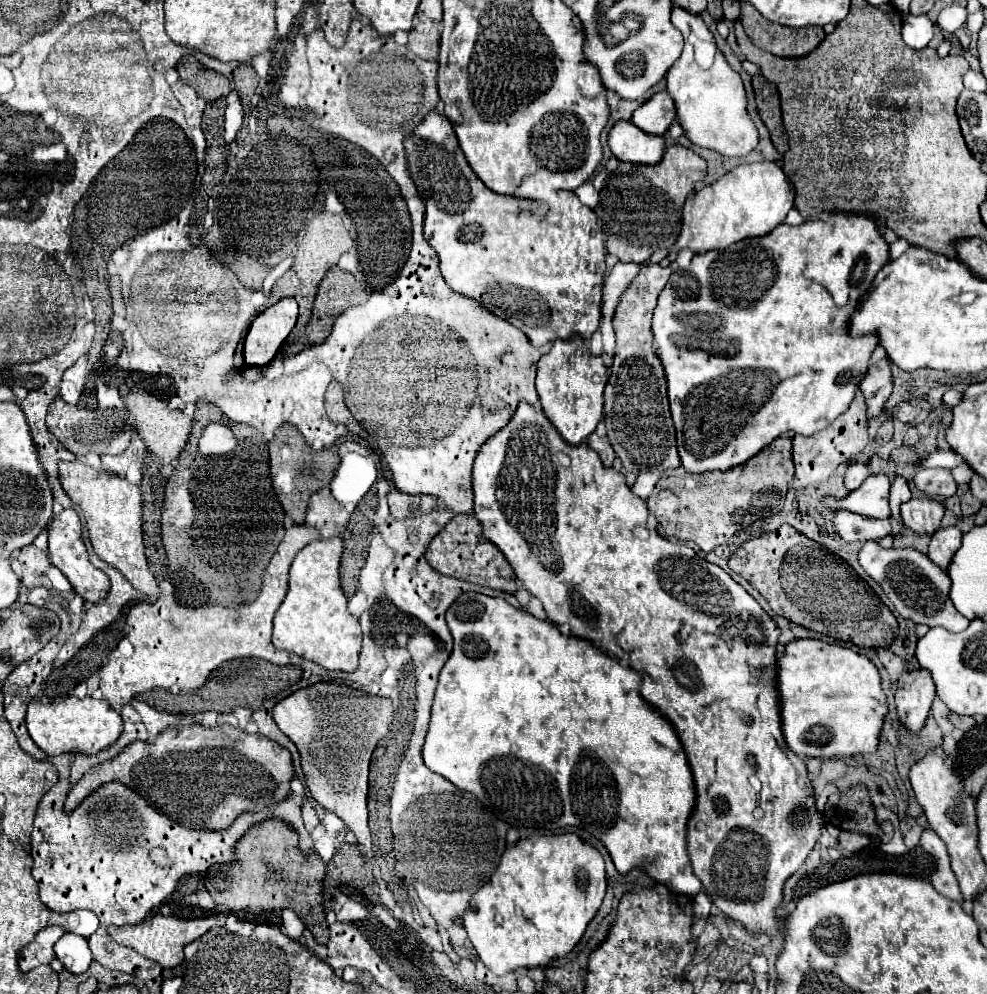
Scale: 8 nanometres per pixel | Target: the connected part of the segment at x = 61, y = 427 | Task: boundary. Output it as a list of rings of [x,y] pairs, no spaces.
[[[56,397],[50,407],[48,407],[48,417],[46,417],[48,431],[56,435],[56,439],[74,455],[88,455],[88,453],[122,453],[128,443],[130,435],[120,435],[120,433],[106,433],[106,439],[100,441],[100,425],[96,419],[92,419],[92,413],[86,409],[80,409],[76,405],[70,405]]]

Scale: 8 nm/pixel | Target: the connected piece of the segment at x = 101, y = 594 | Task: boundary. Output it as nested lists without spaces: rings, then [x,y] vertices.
[[[64,509],[60,515],[52,519],[52,525],[48,529],[48,557],[54,567],[62,571],[62,575],[70,581],[72,589],[76,595],[80,595],[84,601],[90,603],[100,603],[108,595],[108,579],[102,571],[98,571],[90,561],[88,561],[88,551],[82,541],[82,527],[80,519],[74,509]]]

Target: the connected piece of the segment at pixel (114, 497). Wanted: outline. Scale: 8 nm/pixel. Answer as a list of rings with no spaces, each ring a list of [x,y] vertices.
[[[58,463],[58,465],[60,465],[60,483],[62,483],[66,495],[84,511],[88,537],[94,547],[94,553],[102,561],[110,563],[110,567],[118,569],[134,585],[134,589],[142,591],[148,597],[148,601],[154,603],[158,597],[158,587],[156,587],[156,579],[148,567],[149,545],[152,541],[143,537],[146,554],[144,555],[142,535],[138,533],[140,531],[138,521],[152,519],[154,523],[159,523],[161,517],[144,517],[140,485],[130,485],[122,477],[116,477],[116,475],[110,475],[104,471],[96,471],[82,463]]]

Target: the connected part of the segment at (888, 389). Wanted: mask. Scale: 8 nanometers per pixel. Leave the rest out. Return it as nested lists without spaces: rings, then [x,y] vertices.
[[[888,359],[880,361],[880,369],[868,369],[864,379],[860,381],[860,391],[866,399],[868,421],[880,417],[880,413],[884,411],[884,403],[892,393],[892,373]]]

